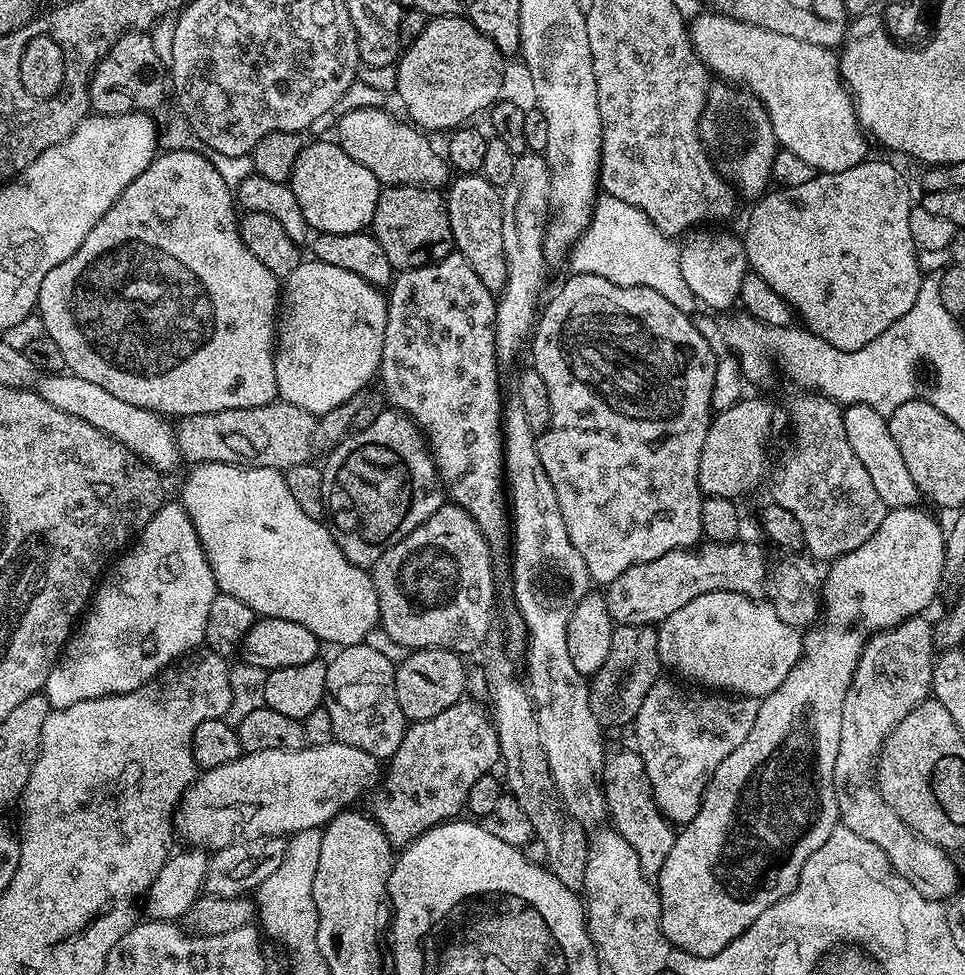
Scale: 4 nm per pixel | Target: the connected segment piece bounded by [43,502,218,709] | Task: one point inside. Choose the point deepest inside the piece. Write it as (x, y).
(151, 609)

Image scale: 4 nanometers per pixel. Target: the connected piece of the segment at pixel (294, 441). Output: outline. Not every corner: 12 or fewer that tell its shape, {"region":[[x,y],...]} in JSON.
{"region":[[266,406],[181,416],[192,466],[283,470],[313,459],[317,417]]}

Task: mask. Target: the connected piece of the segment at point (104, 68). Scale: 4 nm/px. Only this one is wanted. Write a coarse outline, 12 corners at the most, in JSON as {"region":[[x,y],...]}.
{"region":[[123,32],[92,72],[93,113],[151,113],[166,64],[149,33]]}

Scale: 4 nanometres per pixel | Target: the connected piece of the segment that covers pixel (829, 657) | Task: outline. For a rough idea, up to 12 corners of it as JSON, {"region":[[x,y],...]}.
{"region":[[923,507],[822,576],[822,615],[654,883],[722,951],[838,826],[842,702],[876,632],[927,613]]}

